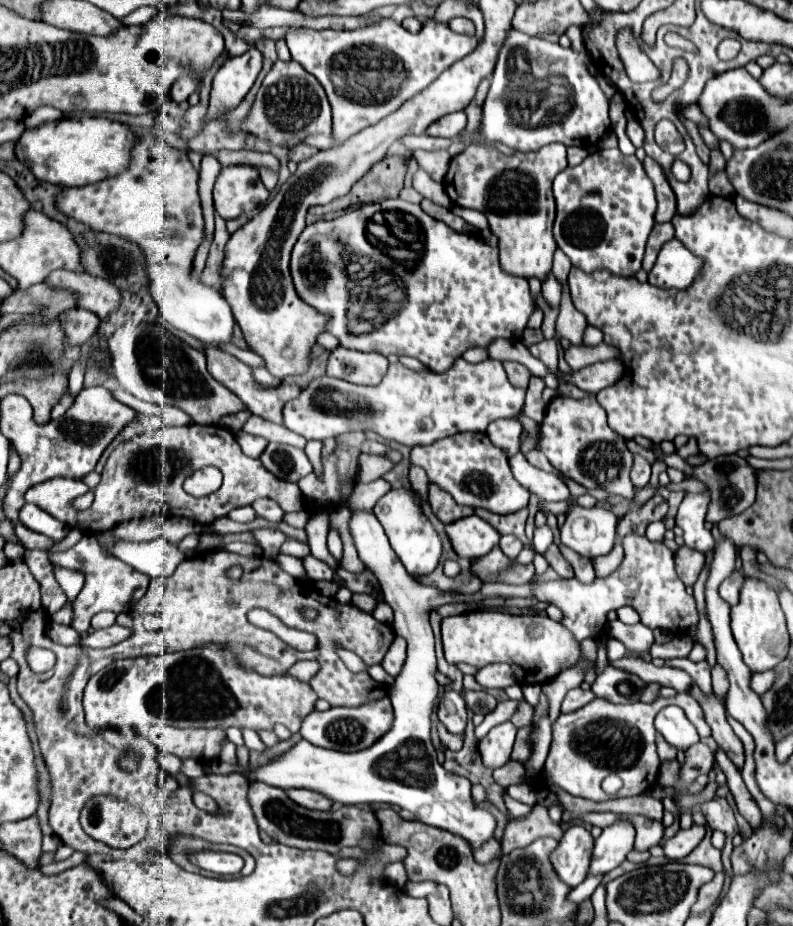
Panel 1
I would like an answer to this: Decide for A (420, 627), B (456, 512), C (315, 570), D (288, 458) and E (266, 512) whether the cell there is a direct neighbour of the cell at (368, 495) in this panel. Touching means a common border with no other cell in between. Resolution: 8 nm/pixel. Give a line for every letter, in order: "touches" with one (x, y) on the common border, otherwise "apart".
A: touches (362, 510)
B: apart
C: apart
D: apart
E: apart

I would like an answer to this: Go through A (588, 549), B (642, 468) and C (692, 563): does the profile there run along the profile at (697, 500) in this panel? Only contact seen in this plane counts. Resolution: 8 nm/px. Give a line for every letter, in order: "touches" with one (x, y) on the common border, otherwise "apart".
A: apart
B: apart
C: touches (694, 549)

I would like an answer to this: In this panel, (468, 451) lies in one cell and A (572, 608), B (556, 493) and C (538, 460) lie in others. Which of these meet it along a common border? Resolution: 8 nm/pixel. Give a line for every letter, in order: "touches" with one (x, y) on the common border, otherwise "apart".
A: apart
B: touches (517, 479)
C: apart

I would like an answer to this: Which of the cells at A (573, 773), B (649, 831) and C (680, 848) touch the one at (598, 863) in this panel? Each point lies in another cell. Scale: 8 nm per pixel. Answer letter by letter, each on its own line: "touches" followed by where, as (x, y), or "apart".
A: apart
B: touches (633, 827)
C: apart

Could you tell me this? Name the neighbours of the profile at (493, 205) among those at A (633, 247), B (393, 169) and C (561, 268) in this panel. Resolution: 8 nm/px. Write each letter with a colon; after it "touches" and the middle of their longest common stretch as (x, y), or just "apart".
A: touches (555, 205)
B: apart
C: touches (552, 259)

